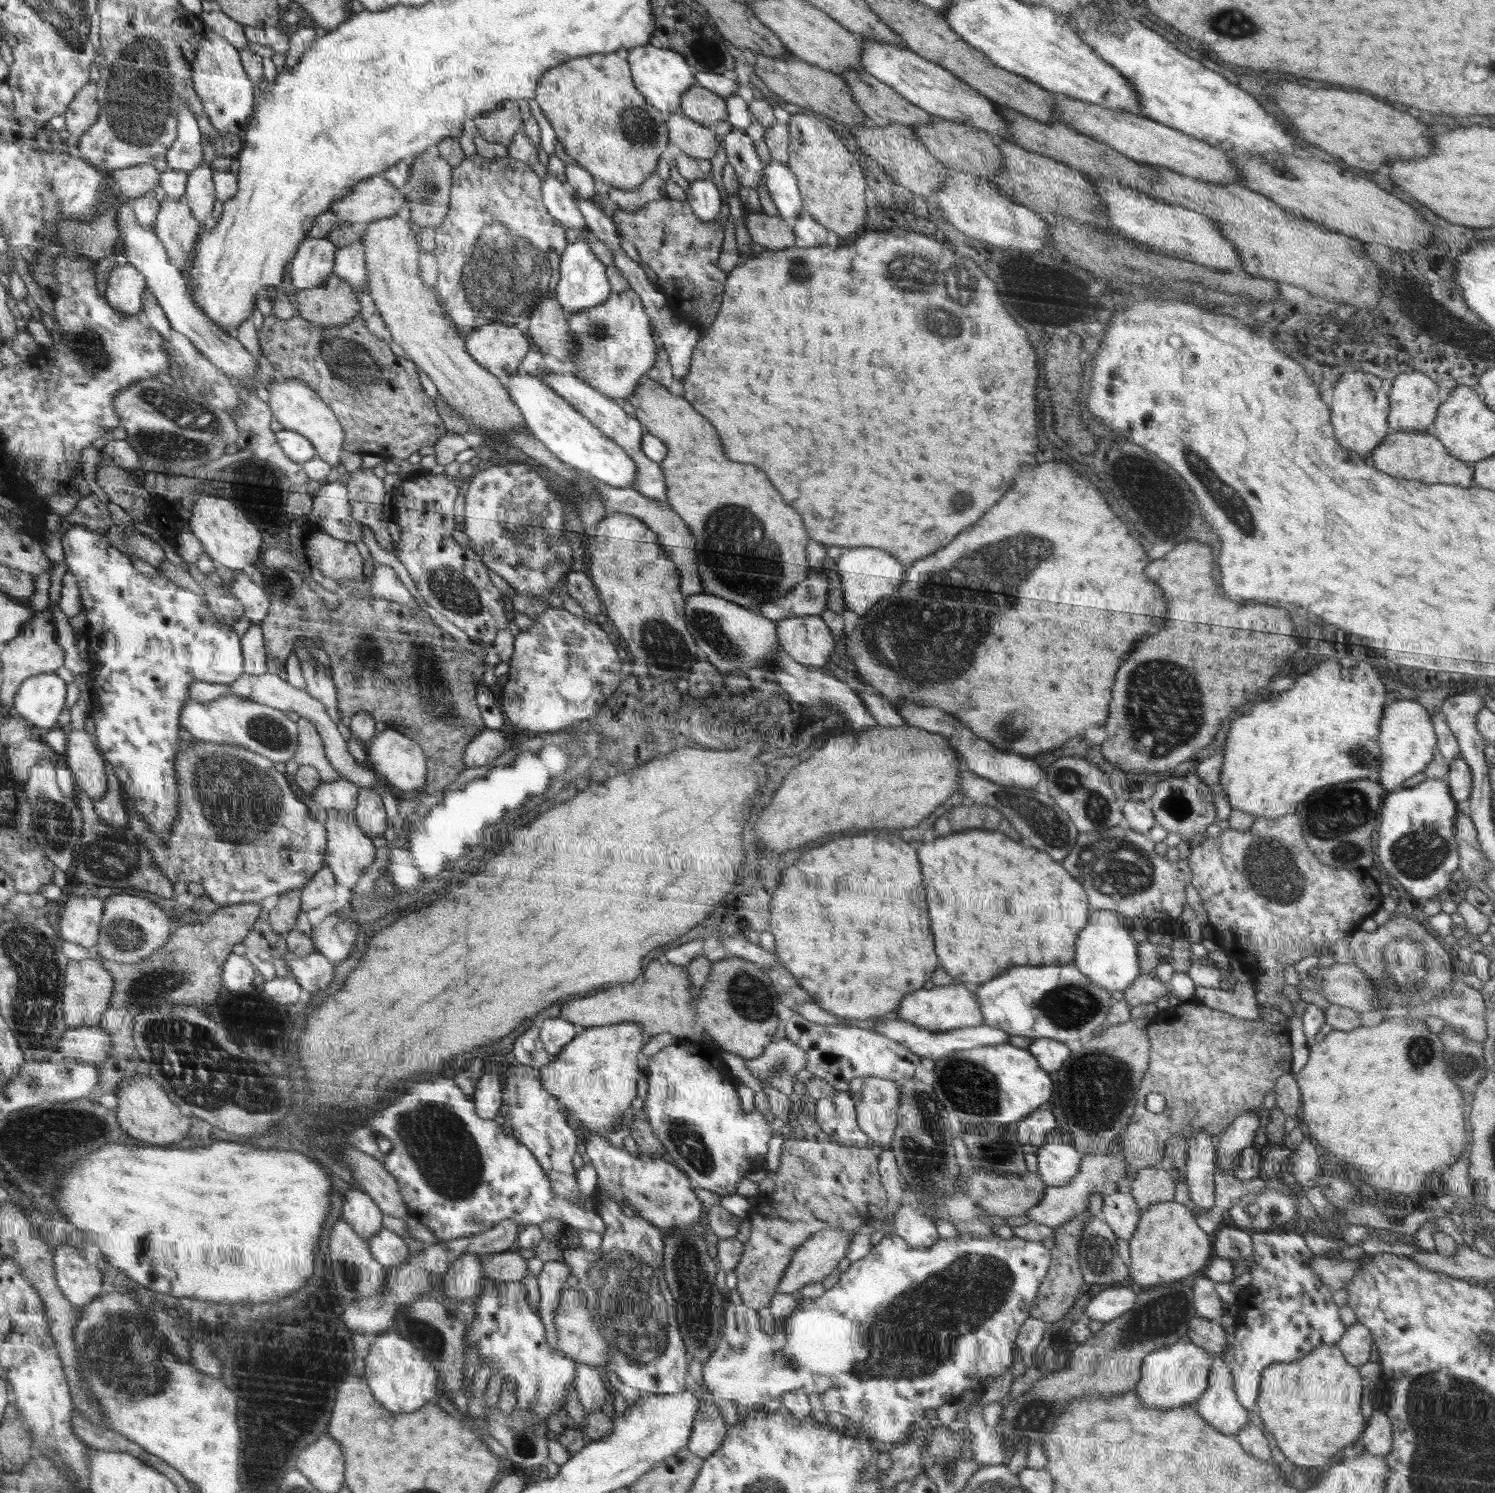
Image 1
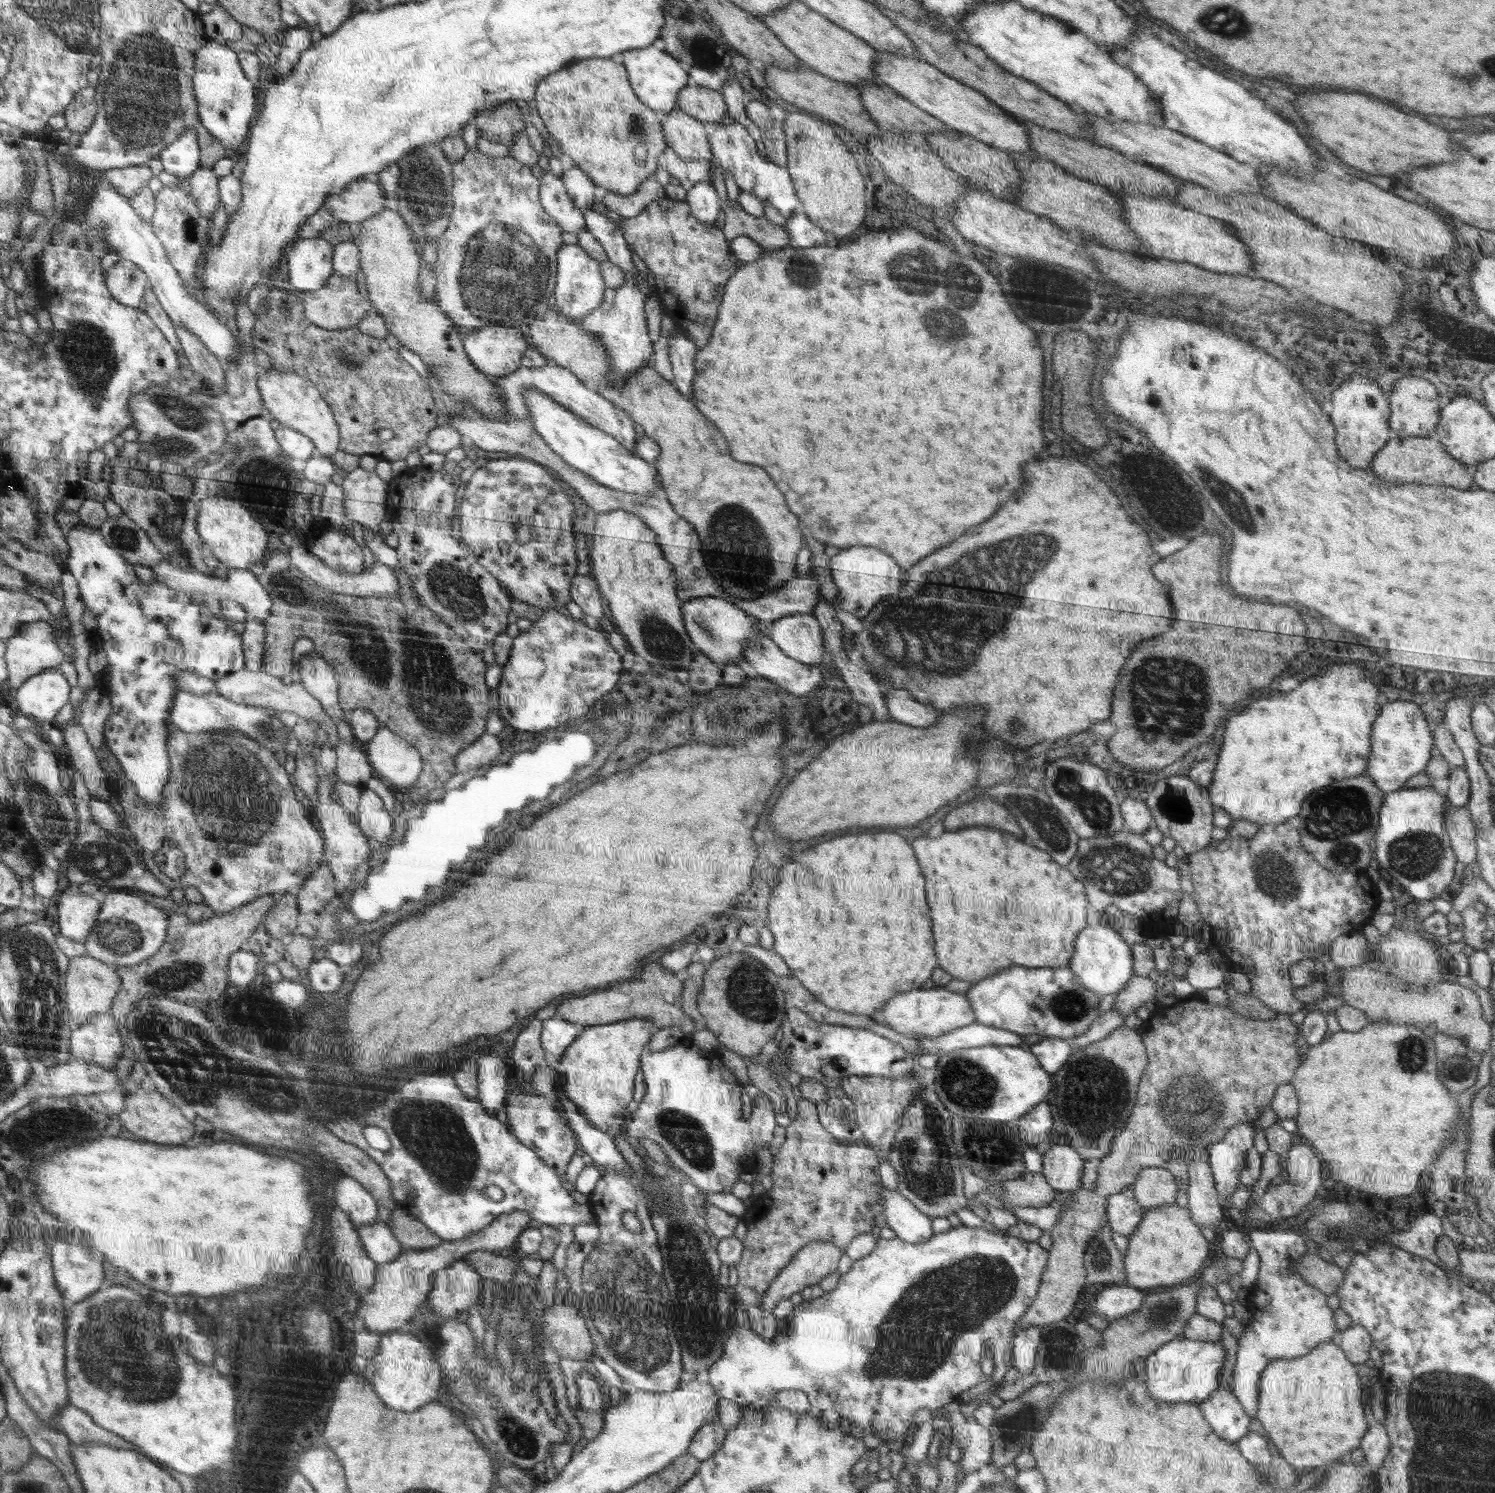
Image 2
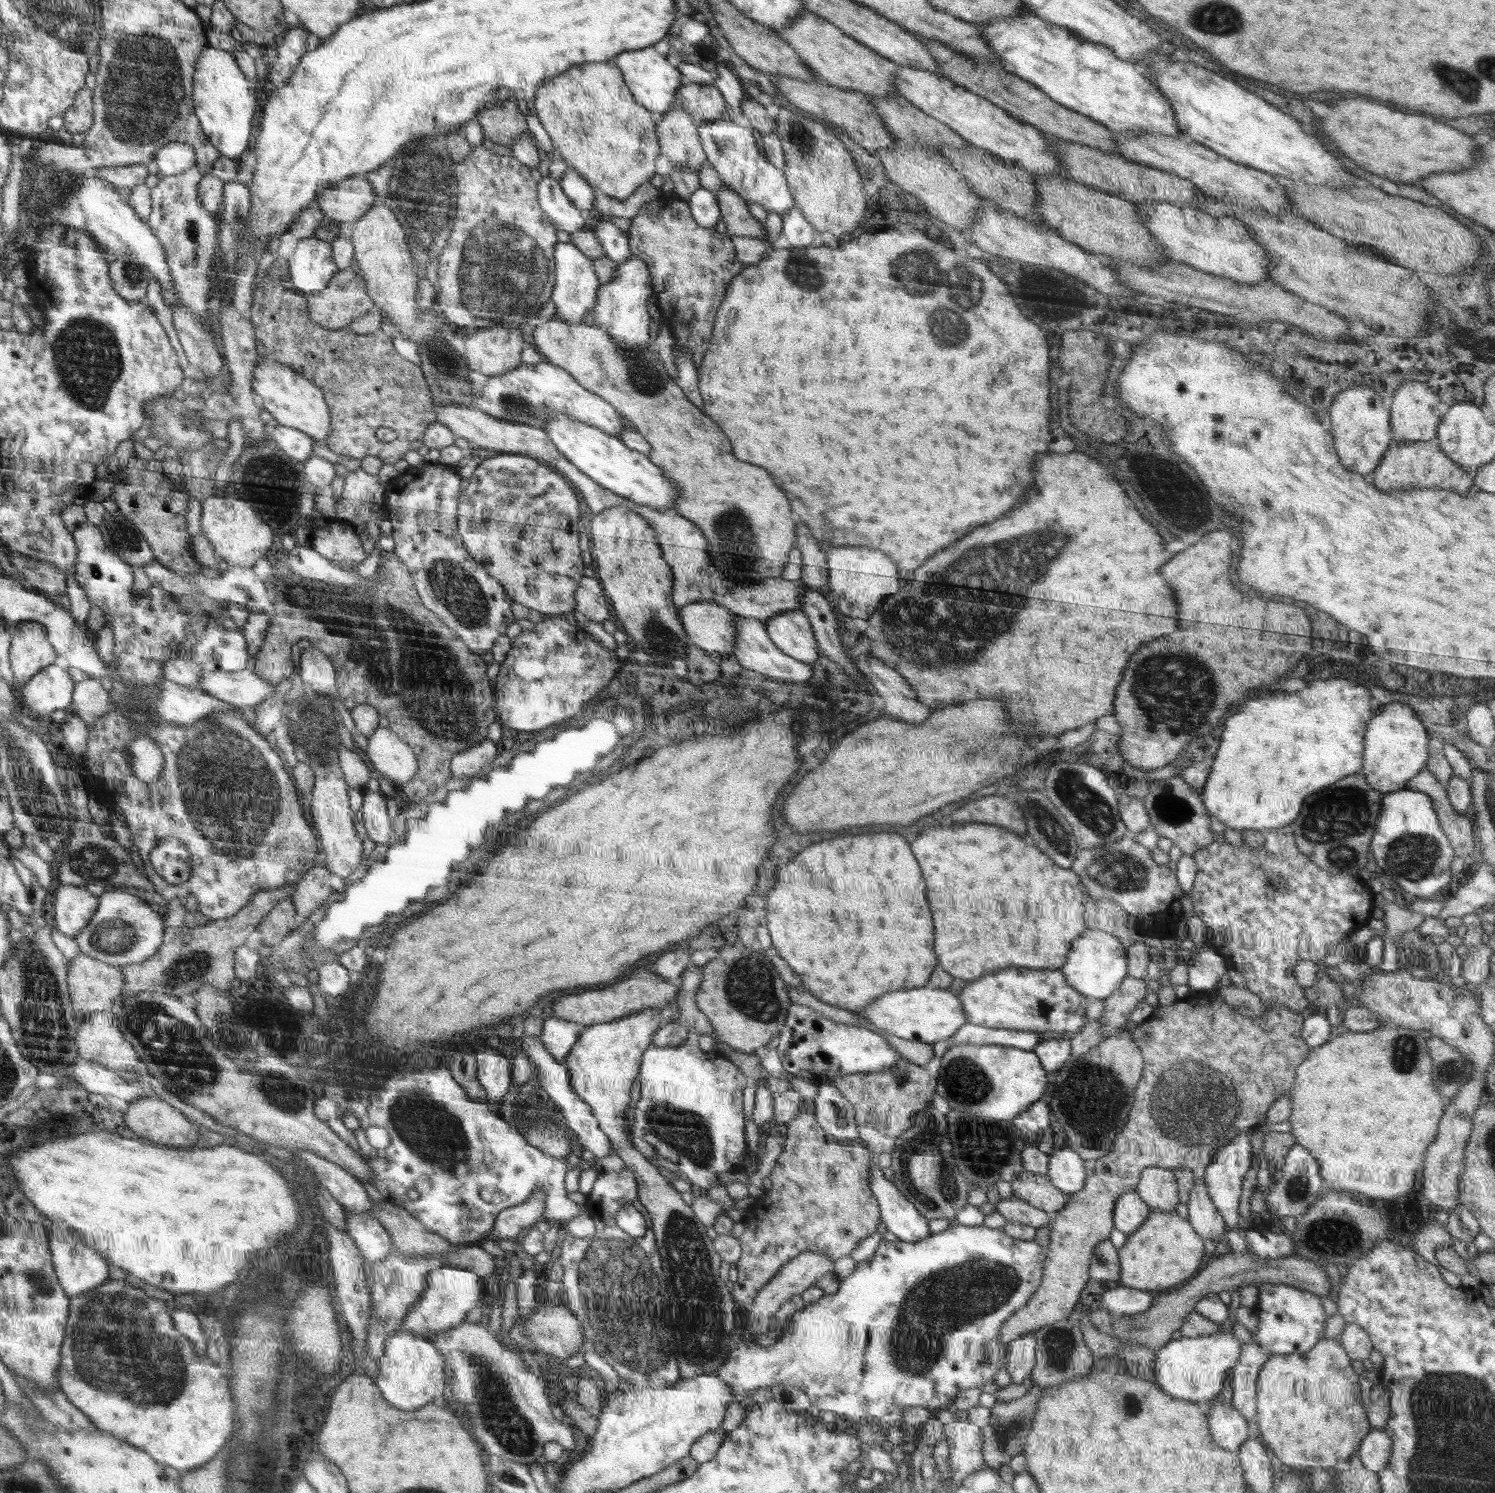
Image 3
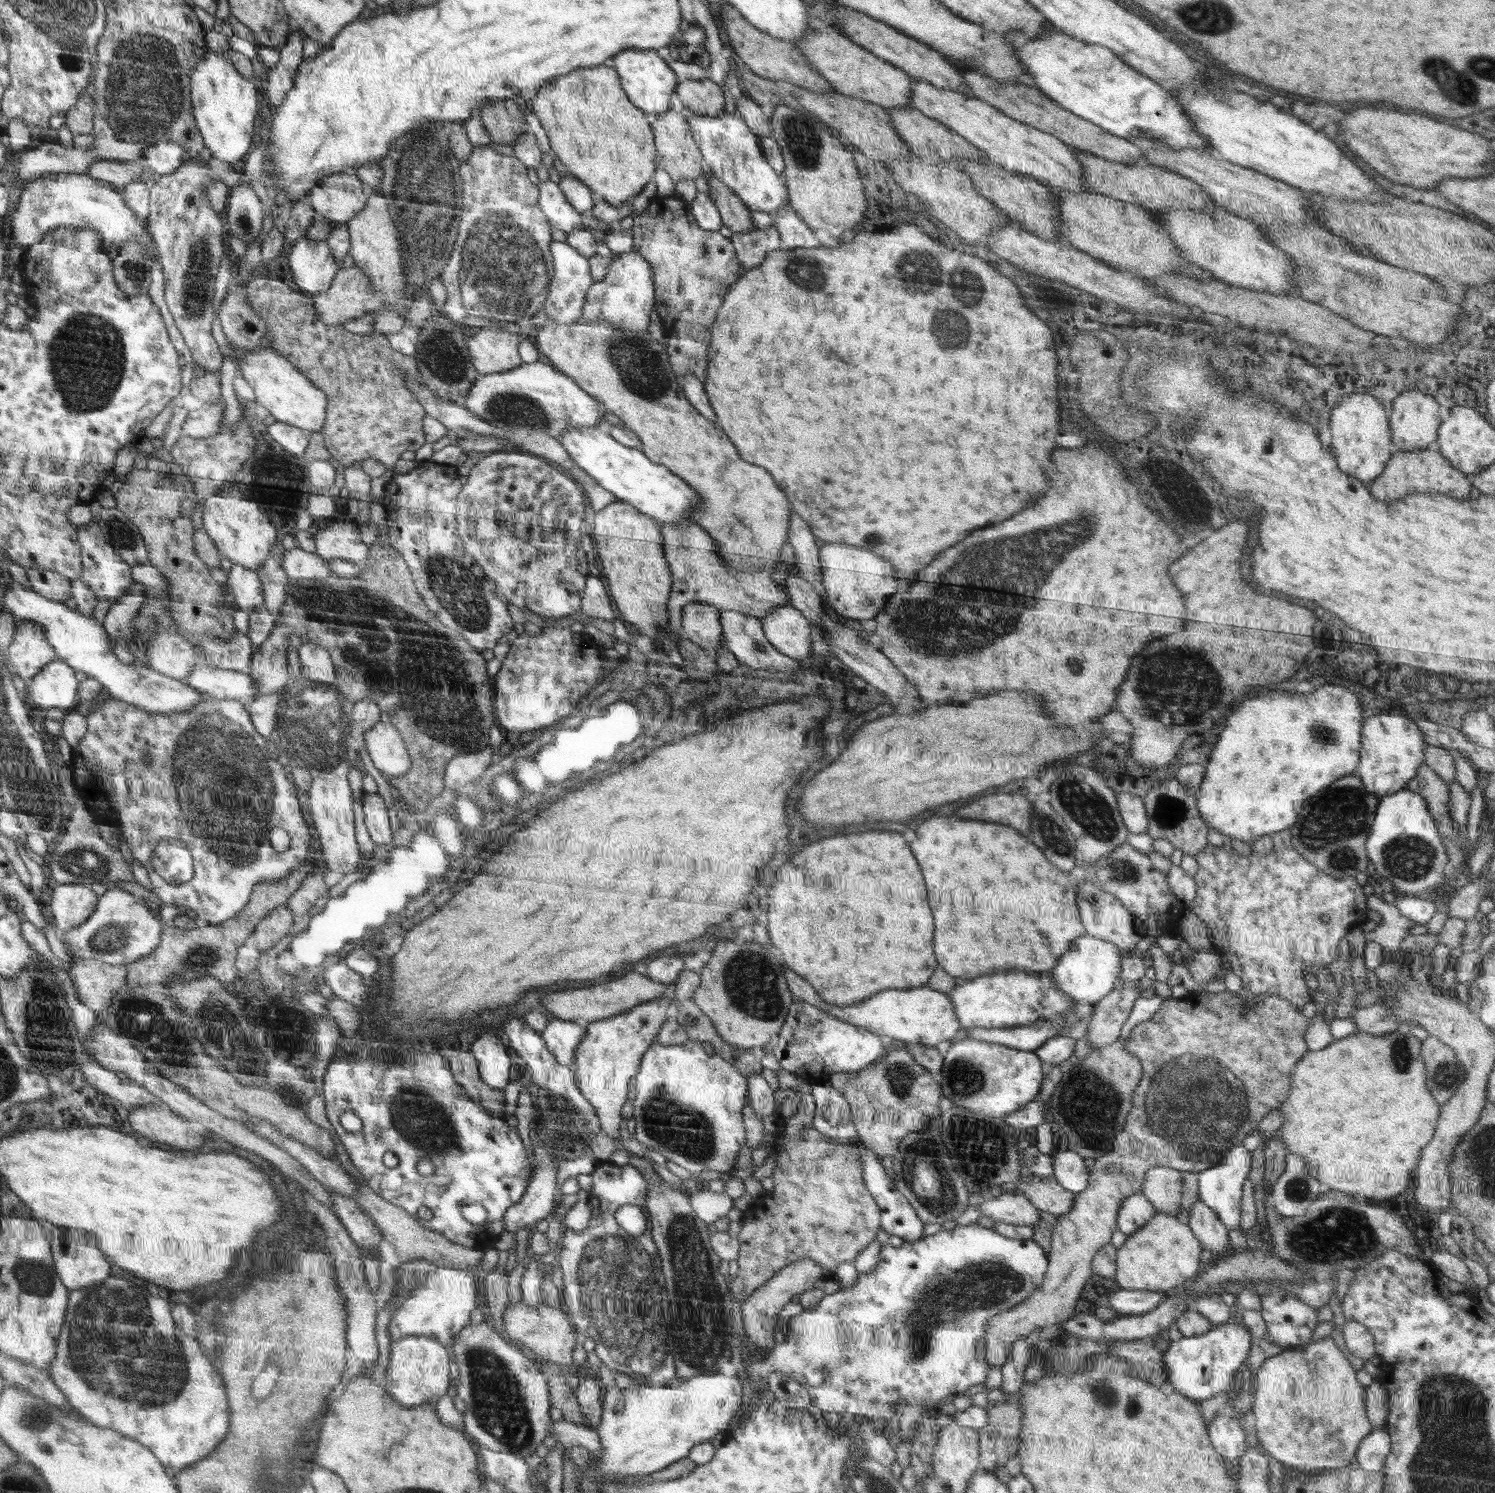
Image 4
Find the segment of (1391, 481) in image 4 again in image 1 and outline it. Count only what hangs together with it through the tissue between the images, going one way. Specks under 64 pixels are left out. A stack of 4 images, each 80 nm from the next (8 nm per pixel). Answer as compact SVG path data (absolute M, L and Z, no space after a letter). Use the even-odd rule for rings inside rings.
M1431 430L1427 432L1390 432L1371 452L1369 459L1374 467L1394 478L1458 485L1464 488L1468 488L1472 484L1475 471L1475 463L1467 463L1454 458Z

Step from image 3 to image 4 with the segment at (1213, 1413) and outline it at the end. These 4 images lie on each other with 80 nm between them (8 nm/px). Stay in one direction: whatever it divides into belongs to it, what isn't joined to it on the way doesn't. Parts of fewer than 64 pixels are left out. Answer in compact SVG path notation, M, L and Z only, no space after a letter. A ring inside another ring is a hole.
M1216 1415L1209 1426L1209 1439L1230 1472L1239 1474L1240 1457L1247 1451L1244 1425L1234 1416Z

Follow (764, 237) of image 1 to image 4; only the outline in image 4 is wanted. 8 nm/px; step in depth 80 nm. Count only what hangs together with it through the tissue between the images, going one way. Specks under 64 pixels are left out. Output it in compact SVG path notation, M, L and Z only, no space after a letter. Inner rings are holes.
M710 171L706 174L708 181L707 195L714 201L721 216L721 222L728 227L733 233L747 233L756 229L754 227L751 210L728 188L724 183L721 183L717 178L714 178Z

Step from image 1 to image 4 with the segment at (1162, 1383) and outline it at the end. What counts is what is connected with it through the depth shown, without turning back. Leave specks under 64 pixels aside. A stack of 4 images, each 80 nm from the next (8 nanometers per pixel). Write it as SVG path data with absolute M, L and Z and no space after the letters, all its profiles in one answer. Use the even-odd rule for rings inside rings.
M1228 1322L1214 1325L1204 1334L1167 1342L1162 1350L1167 1370L1167 1384L1170 1386L1167 1391L1201 1401L1220 1392L1229 1391L1230 1384L1234 1382L1234 1372L1247 1360L1250 1340L1250 1332L1242 1323Z

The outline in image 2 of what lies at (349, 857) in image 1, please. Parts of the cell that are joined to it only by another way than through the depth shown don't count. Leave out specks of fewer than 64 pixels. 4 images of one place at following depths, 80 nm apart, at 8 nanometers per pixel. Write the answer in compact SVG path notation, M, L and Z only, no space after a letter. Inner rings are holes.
M323 737L323 741L320 743L317 753L313 756L313 762L317 775L319 776L319 783L317 786L317 799L318 802L313 806L313 816L316 821L319 822L321 834L323 835L325 852L325 862L332 871L336 880L342 887L353 886L352 876L356 872L356 866L362 864L364 860L369 860L370 850L368 850L368 842L366 838L362 836L360 832L361 828L358 828L356 824L352 824L352 816L350 812L344 806L339 803L338 799L333 797L333 786L337 784L338 778L336 778L336 753L334 749L329 745L328 738Z

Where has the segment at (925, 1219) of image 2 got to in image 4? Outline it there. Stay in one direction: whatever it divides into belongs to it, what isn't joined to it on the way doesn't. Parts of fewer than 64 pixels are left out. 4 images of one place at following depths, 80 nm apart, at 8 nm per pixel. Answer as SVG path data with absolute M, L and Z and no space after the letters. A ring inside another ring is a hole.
M859 1138L841 1140L845 1146L859 1147L859 1161L861 1162L862 1177L864 1177L864 1185L866 1190L872 1196L873 1201L876 1202L881 1214L881 1228L889 1235L894 1234L898 1238L902 1238L905 1242L914 1242L924 1236L924 1223L918 1218L916 1211L912 1208L909 1201L896 1189L894 1181L890 1179L882 1165L881 1158L866 1147L862 1146Z

